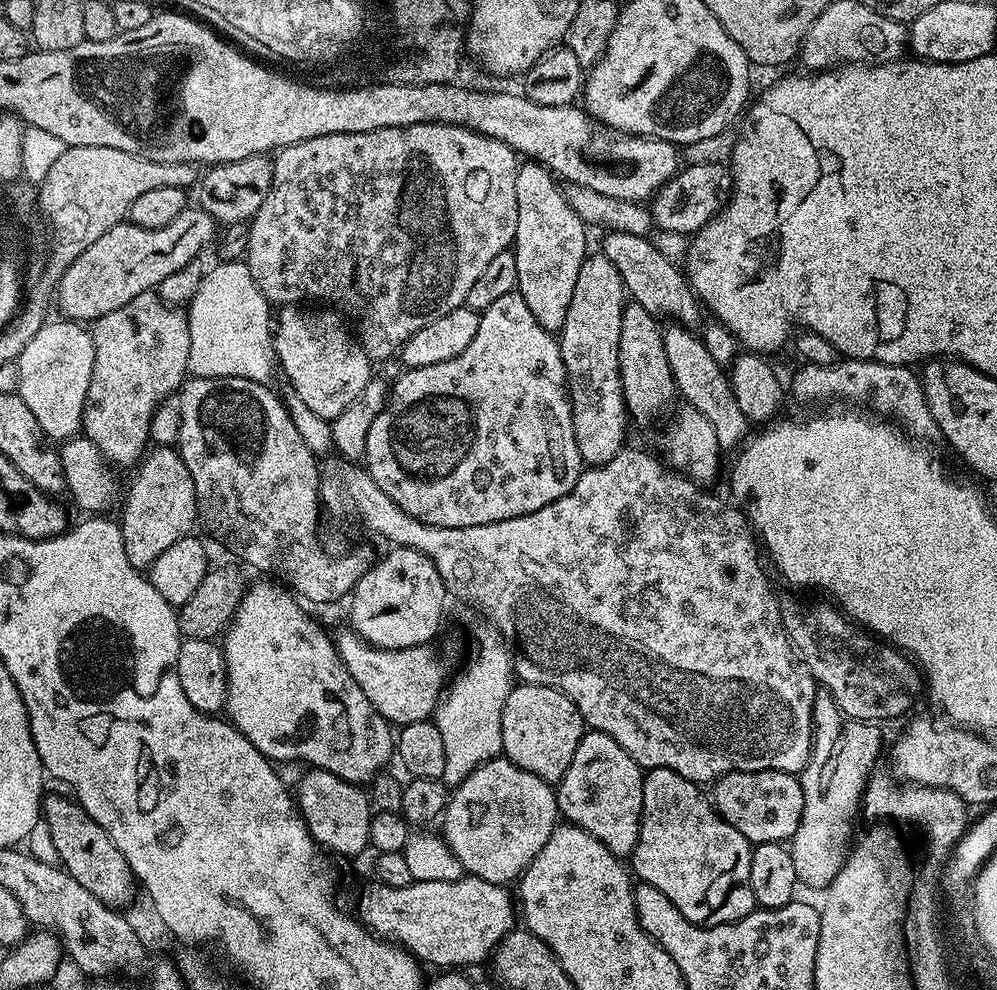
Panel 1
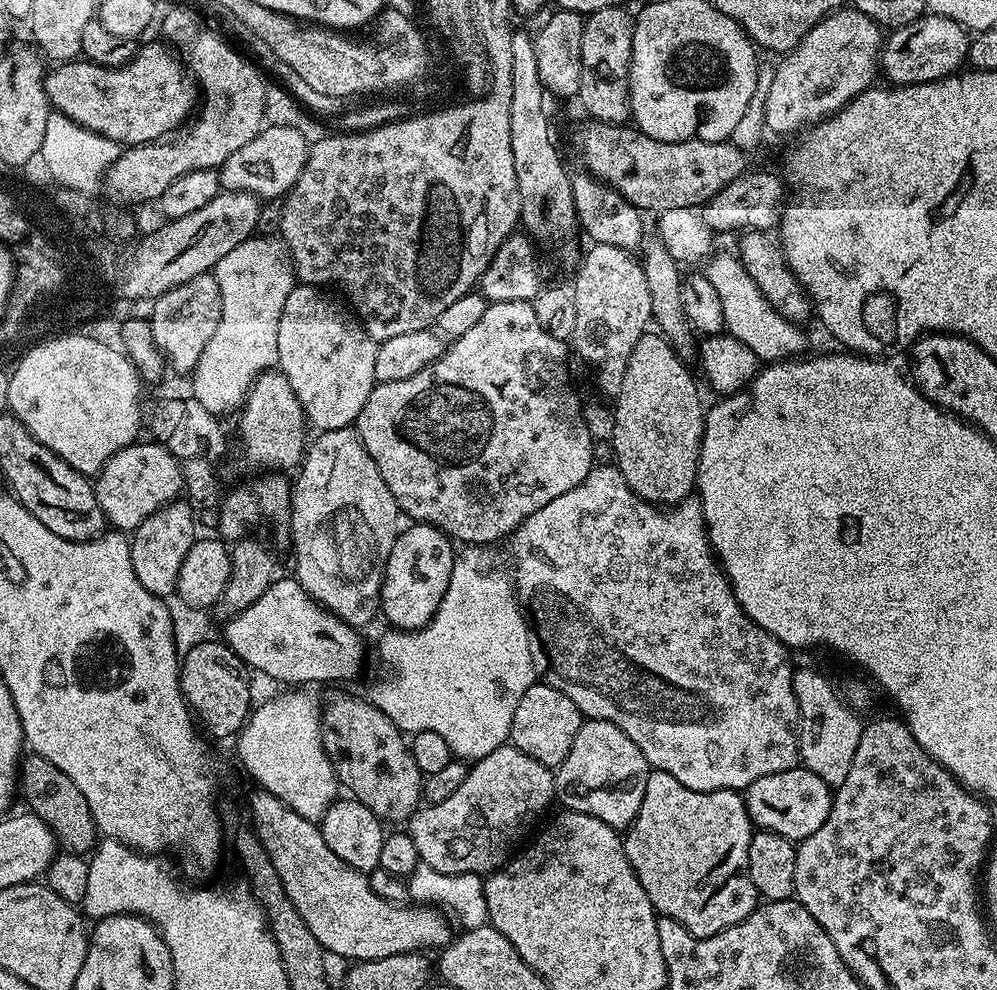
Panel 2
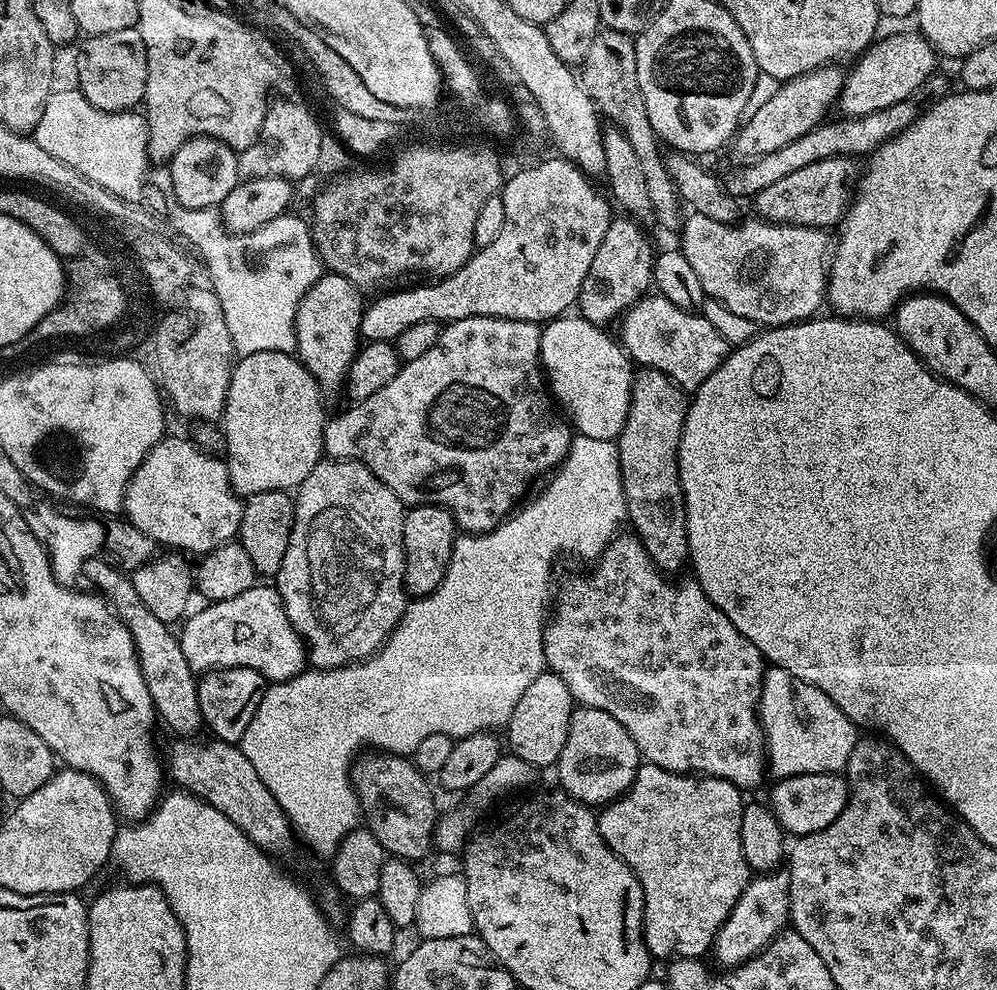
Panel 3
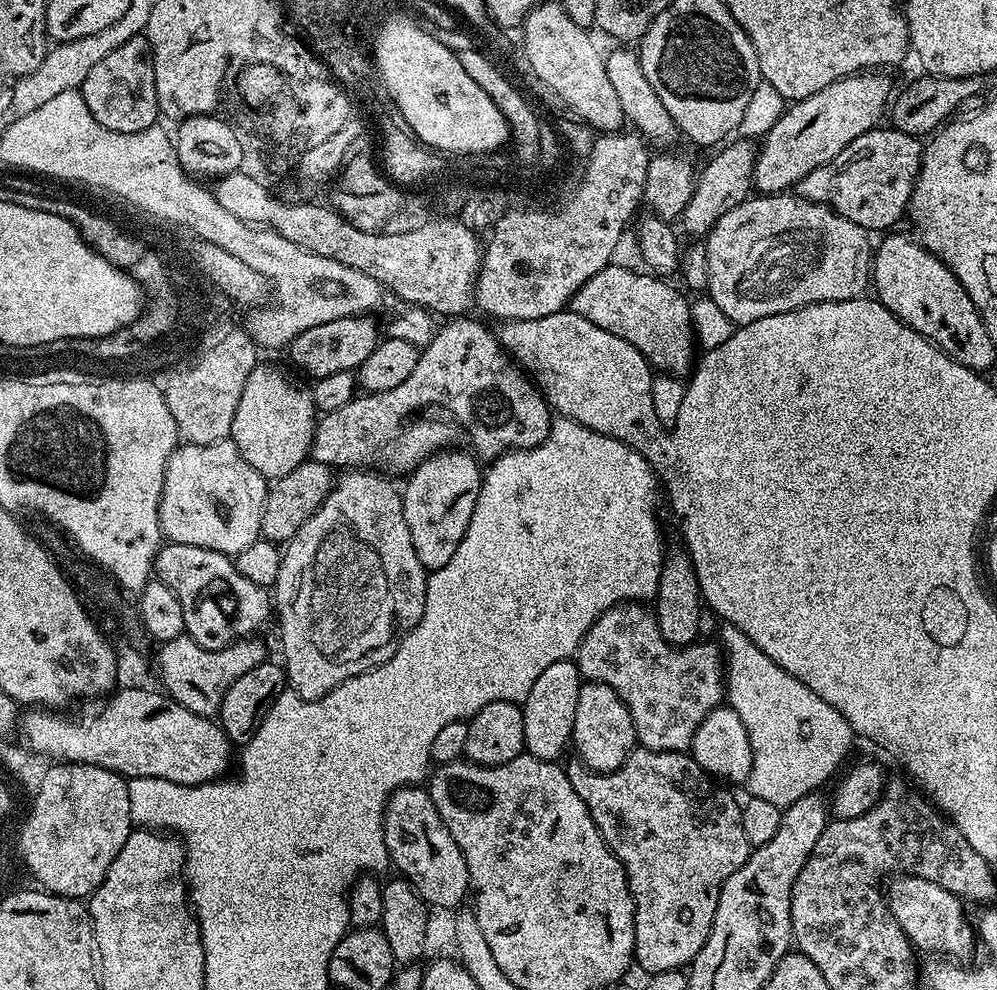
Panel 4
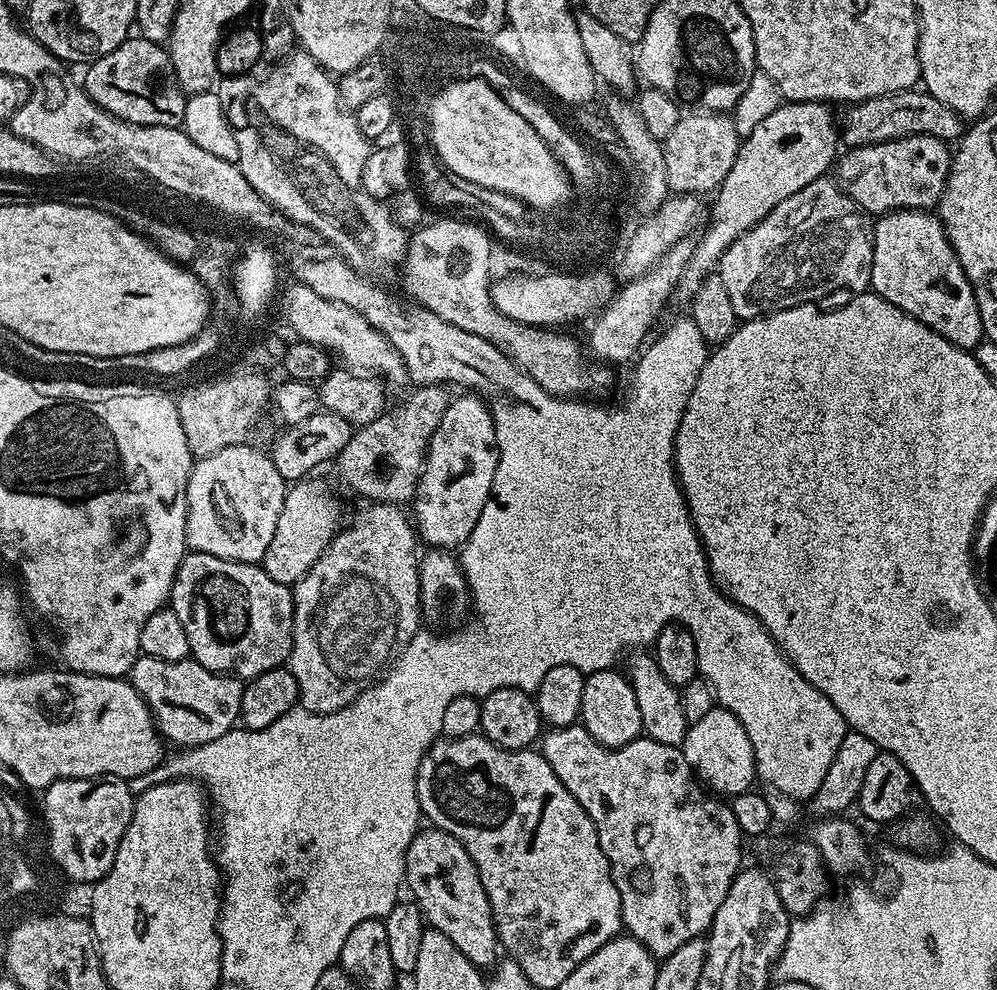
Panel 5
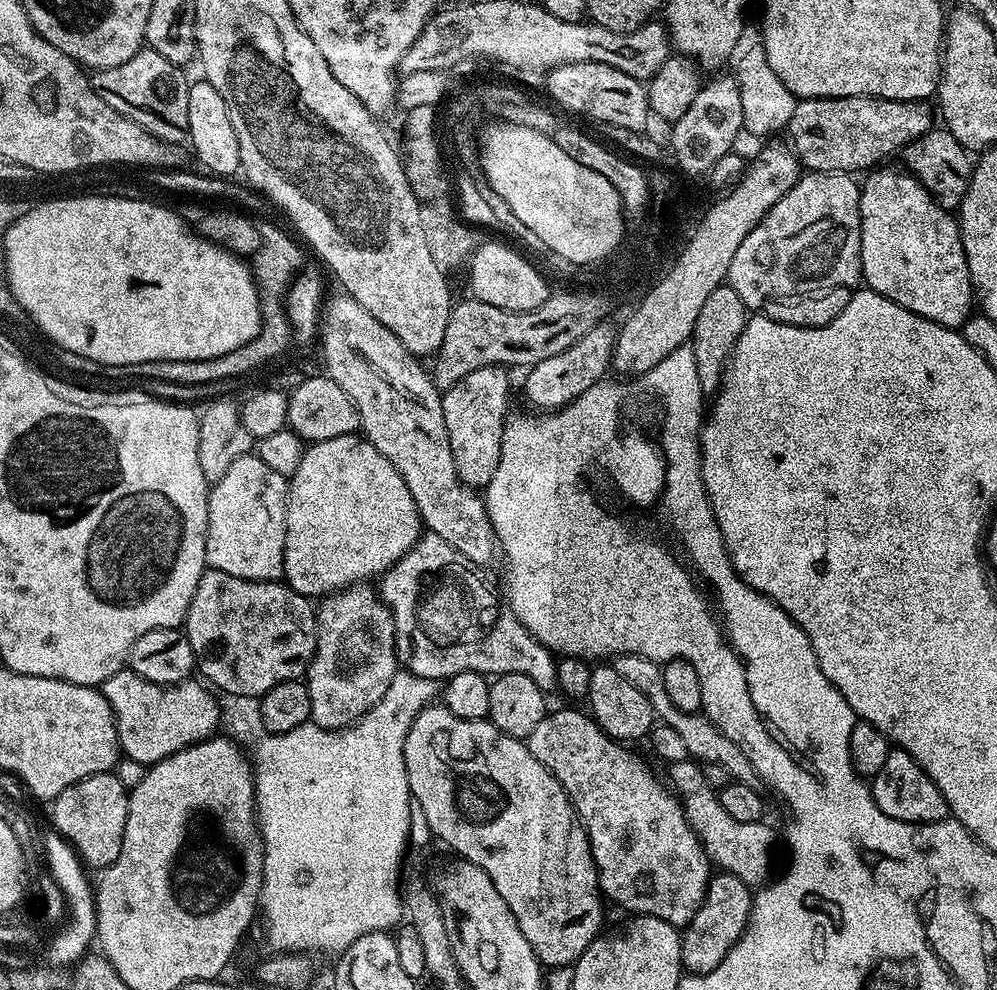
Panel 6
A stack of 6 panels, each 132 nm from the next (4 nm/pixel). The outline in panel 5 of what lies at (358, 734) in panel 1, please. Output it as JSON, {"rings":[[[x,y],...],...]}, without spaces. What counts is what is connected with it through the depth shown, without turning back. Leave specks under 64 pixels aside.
{"rings":[[[431,826],[417,831],[406,850],[404,879],[407,891],[409,888],[417,896],[418,907],[431,927],[442,930],[472,964],[492,966],[497,963],[496,923],[492,920],[490,902],[476,864],[458,838]]]}

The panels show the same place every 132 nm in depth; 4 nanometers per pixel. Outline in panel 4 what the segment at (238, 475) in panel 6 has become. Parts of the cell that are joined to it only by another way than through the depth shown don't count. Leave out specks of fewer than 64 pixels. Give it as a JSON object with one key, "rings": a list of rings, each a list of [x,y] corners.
{"rings":[[[229,438],[222,442],[214,442],[213,444],[189,444],[181,443],[170,454],[170,458],[166,464],[166,474],[164,475],[164,485],[162,486],[162,498],[160,499],[160,531],[173,544],[185,544],[186,546],[202,546],[206,550],[218,550],[225,552],[228,556],[235,558],[239,552],[246,550],[253,542],[261,539],[260,523],[262,522],[262,514],[264,503],[267,500],[269,490],[269,481],[264,478],[258,470],[250,466],[249,462],[239,453],[238,446]]]}

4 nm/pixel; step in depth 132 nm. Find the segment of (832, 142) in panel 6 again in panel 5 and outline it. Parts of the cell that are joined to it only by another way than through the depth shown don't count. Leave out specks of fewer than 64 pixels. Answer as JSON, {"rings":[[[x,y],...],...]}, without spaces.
{"rings":[[[908,89],[902,92],[894,92],[890,95],[880,95],[878,98],[870,98],[853,103],[851,108],[840,122],[840,138],[845,147],[860,147],[862,145],[881,144],[883,141],[897,140],[908,136],[930,136],[945,142],[954,142],[963,136],[966,130],[965,121],[952,112],[944,104],[936,103],[935,98],[921,89]]]}

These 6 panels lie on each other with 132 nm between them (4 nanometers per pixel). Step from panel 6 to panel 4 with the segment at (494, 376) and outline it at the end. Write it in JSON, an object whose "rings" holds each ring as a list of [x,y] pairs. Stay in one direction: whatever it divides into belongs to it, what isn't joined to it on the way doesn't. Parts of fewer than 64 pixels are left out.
{"rings":[[[441,450],[422,461],[407,477],[408,485],[403,485],[404,517],[406,526],[410,526],[410,542],[414,542],[414,554],[418,554],[418,562],[422,562],[426,570],[446,566],[446,562],[454,558],[454,550],[458,550],[458,542],[462,542],[466,534],[466,526],[470,526],[470,514],[474,514],[482,479],[482,468],[476,463],[477,457],[471,451]]]}

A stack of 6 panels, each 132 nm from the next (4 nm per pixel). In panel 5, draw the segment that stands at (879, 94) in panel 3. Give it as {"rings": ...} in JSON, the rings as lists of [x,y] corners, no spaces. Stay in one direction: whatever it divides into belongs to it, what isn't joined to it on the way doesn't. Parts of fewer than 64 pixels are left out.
{"rings":[[[819,100],[781,103],[780,108],[774,110],[774,114],[767,116],[749,136],[741,139],[740,153],[734,158],[734,166],[730,166],[730,174],[726,174],[726,178],[711,197],[712,221],[709,222],[708,229],[701,234],[700,241],[695,241],[690,262],[686,262],[686,270],[682,270],[682,278],[674,291],[676,300],[691,301],[701,281],[719,265],[722,254],[733,241],[748,232],[762,218],[766,218],[766,214],[770,214],[770,210],[774,210],[778,202],[790,198],[790,194],[798,194],[802,186],[810,186],[810,182],[825,175],[833,167],[838,156],[838,120],[837,117],[832,117],[828,108],[831,107]]]}

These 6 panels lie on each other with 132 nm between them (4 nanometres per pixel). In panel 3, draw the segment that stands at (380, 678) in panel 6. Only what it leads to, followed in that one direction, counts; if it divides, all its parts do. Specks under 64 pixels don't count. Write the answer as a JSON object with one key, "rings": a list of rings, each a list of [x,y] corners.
{"rings":[[[324,458],[314,466],[313,472],[301,482],[295,493],[295,516],[293,518],[292,533],[286,554],[282,558],[282,566],[276,571],[274,587],[279,592],[286,614],[294,626],[294,630],[304,639],[306,660],[313,669],[341,668],[347,664],[354,664],[367,660],[369,656],[379,650],[387,641],[388,636],[398,626],[406,607],[406,589],[404,586],[404,514],[406,506],[378,477],[359,460],[347,458]]]}

